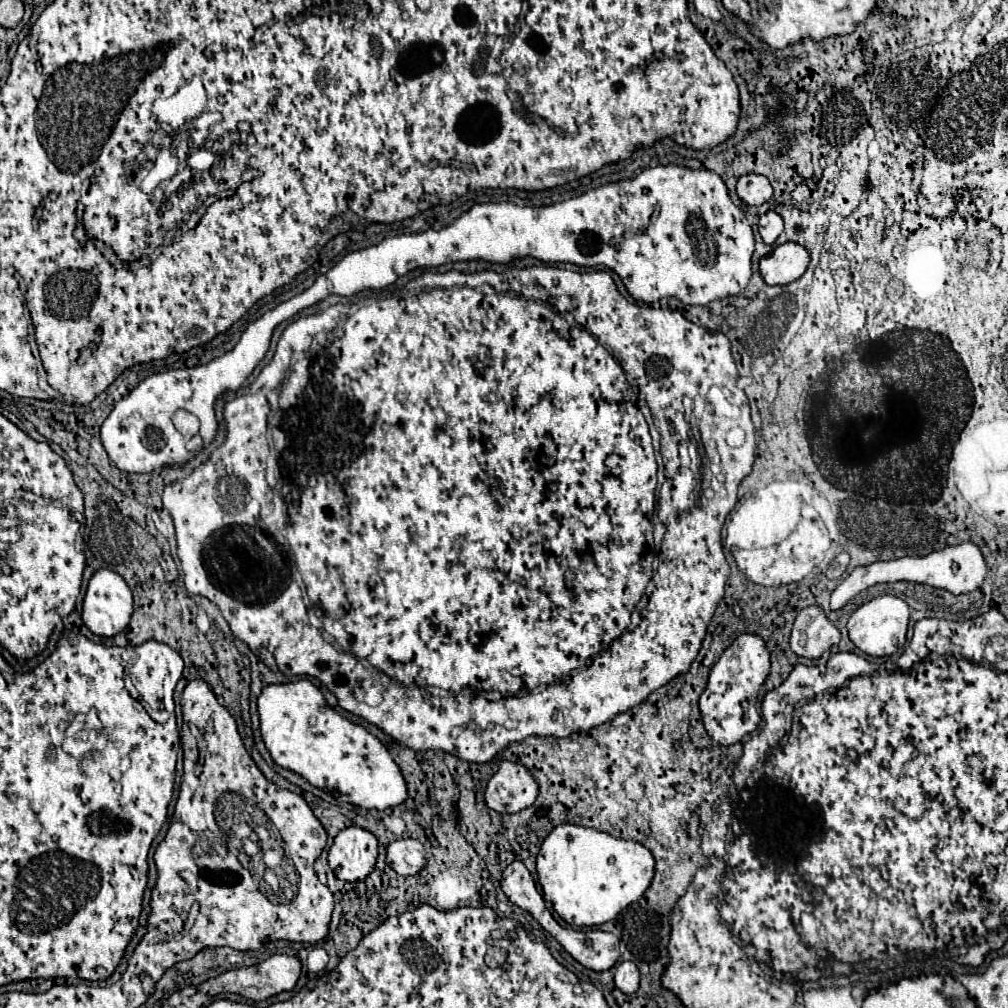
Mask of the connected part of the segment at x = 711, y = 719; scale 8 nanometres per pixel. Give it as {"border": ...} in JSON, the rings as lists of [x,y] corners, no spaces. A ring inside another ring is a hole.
{"border":[[[739,635],[735,643],[729,649],[725,649],[721,659],[711,669],[707,689],[699,699],[703,725],[713,741],[717,741],[723,747],[729,747],[757,729],[761,717],[757,713],[755,703],[759,687],[763,685],[767,675],[769,675],[769,651],[761,637]]]}

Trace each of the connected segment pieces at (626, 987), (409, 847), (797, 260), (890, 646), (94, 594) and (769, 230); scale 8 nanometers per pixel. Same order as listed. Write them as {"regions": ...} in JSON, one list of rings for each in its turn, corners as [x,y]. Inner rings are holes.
{"regions":[[[[623,961],[615,967],[615,985],[627,995],[631,995],[639,989],[640,972],[635,963]]],[[[397,839],[387,847],[387,865],[397,875],[417,875],[425,867],[425,847],[417,839]]],[[[797,243],[777,245],[767,257],[761,259],[759,269],[767,285],[789,285],[799,279],[809,265],[809,253]]],[[[883,595],[877,599],[871,599],[869,603],[861,605],[847,621],[849,629],[849,639],[855,643],[857,649],[867,653],[869,657],[887,657],[899,651],[905,643],[905,633],[907,633],[907,623],[909,623],[909,605],[893,595]]],[[[97,569],[93,573],[93,577],[89,579],[85,599],[83,599],[83,613],[81,615],[83,615],[85,625],[95,635],[113,637],[129,625],[131,613],[133,613],[133,595],[131,595],[131,589],[125,583],[125,579],[111,569]]],[[[767,211],[765,215],[759,217],[757,229],[759,229],[761,239],[763,239],[767,245],[773,245],[773,243],[777,241],[777,237],[781,235],[781,231],[783,231],[783,219],[781,219],[775,211]]]]}

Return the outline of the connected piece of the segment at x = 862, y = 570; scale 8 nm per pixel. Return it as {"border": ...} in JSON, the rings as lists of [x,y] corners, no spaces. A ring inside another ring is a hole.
{"border":[[[961,543],[955,547],[945,547],[941,551],[933,551],[925,557],[903,557],[903,559],[893,559],[893,561],[877,561],[865,567],[857,567],[851,575],[847,575],[831,593],[831,609],[837,611],[841,609],[847,601],[851,601],[857,593],[865,591],[867,587],[875,583],[893,583],[893,581],[913,581],[913,583],[923,583],[931,587],[945,589],[953,595],[963,595],[971,593],[981,587],[985,579],[987,567],[983,561],[983,555],[977,545],[973,543]]]}

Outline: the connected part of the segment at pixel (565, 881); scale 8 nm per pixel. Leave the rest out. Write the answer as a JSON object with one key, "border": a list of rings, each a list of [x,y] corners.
{"border":[[[569,823],[555,827],[537,855],[543,897],[553,903],[555,913],[571,927],[597,927],[615,919],[621,909],[641,899],[653,873],[653,855],[641,843]]]}

